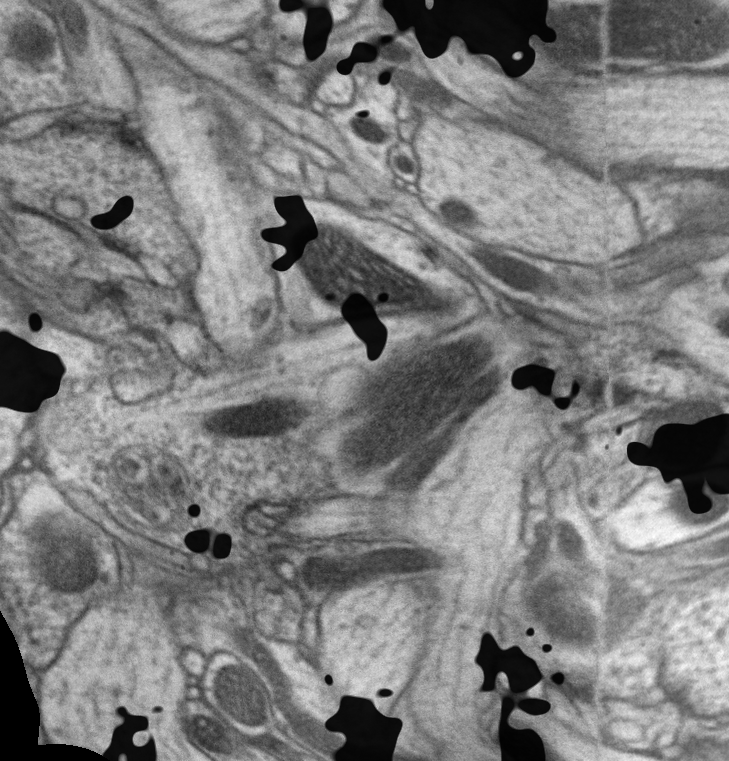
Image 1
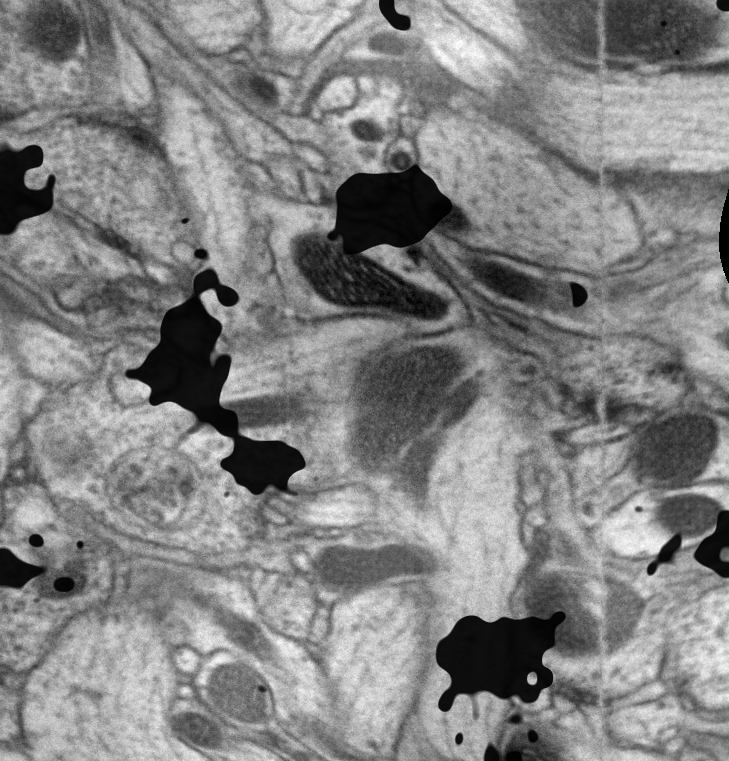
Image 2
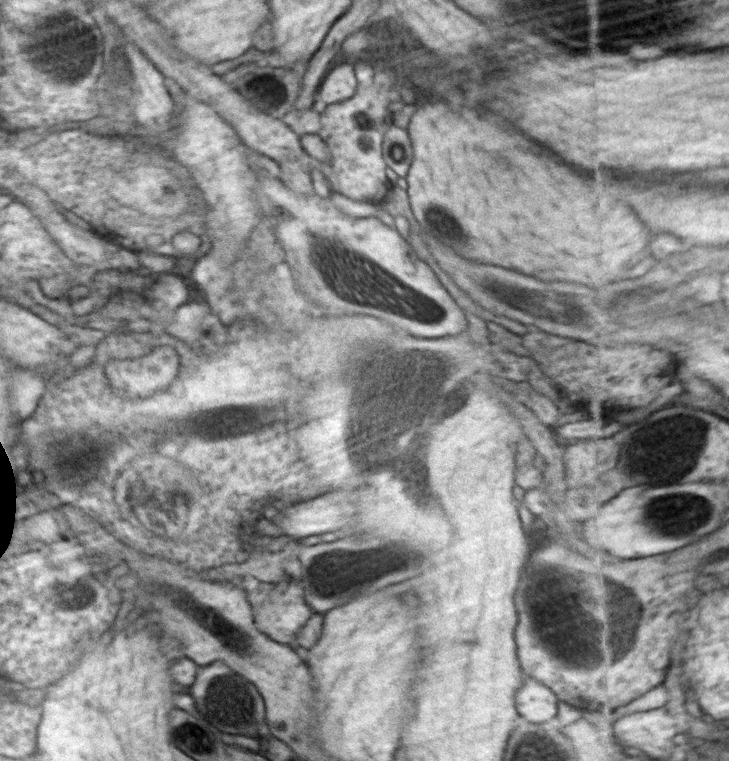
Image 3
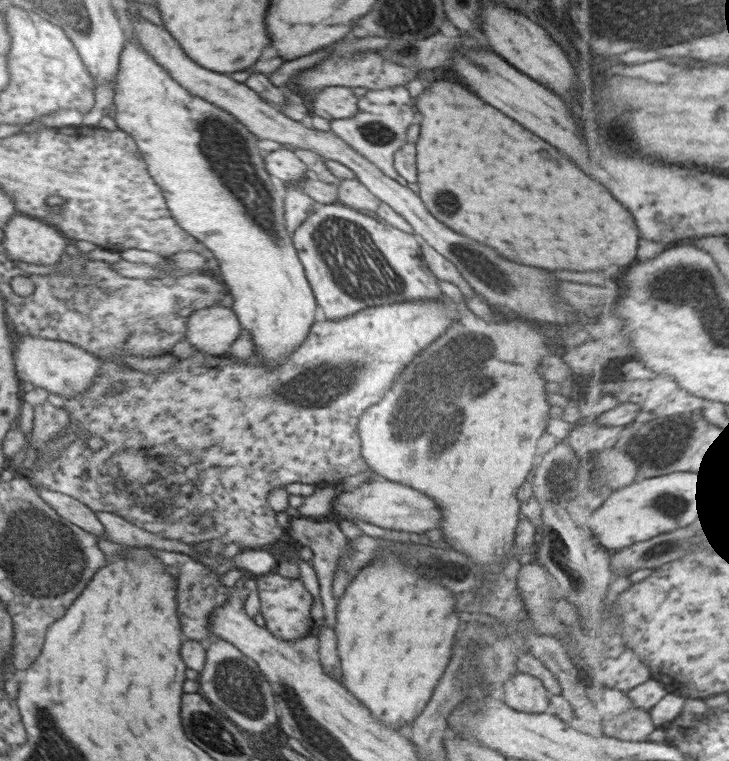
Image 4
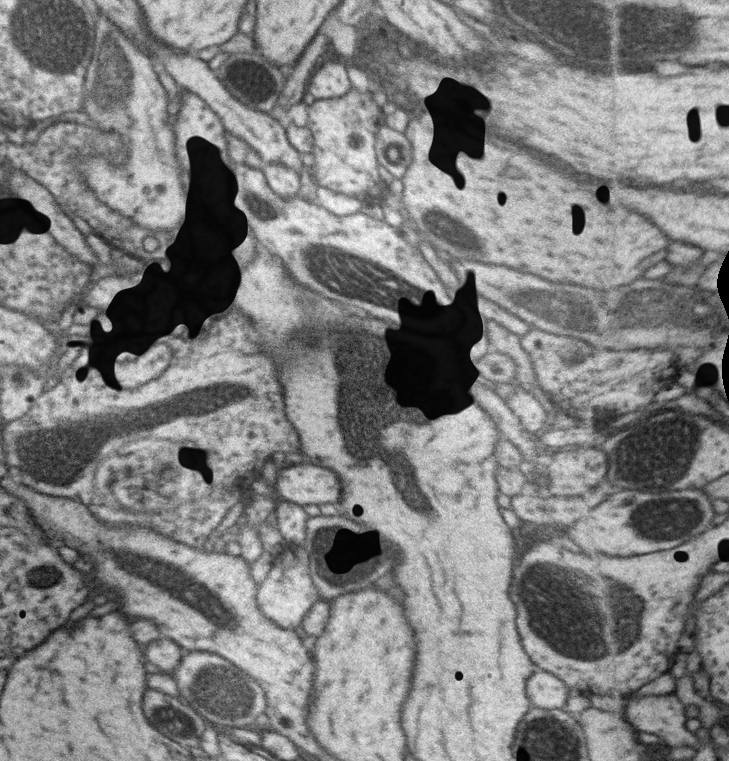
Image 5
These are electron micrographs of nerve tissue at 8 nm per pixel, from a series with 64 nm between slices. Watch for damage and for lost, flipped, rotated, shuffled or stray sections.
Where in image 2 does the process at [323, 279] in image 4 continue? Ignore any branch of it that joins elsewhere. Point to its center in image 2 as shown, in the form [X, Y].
[327, 265]

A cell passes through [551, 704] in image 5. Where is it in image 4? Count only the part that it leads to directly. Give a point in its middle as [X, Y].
[523, 693]

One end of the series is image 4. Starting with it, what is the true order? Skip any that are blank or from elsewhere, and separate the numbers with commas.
4, 1, 2, 3, 5

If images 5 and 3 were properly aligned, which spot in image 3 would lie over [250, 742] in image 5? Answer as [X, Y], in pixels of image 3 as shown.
[250, 748]

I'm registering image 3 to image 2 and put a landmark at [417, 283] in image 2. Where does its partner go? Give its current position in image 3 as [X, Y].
[416, 288]

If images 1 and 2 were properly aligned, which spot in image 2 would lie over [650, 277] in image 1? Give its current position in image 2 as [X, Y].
[648, 286]

